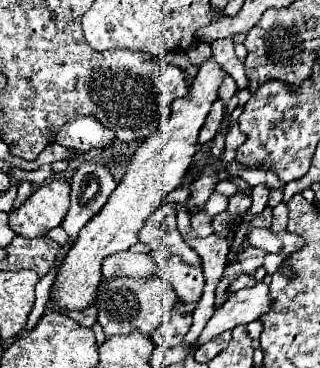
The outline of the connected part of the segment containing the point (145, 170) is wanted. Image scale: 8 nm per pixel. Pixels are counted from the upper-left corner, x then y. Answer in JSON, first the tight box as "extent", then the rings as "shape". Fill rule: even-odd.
{"extent":[50,59,224,311],"shape":[[[214,59],[200,65],[190,91],[182,99],[174,101],[170,119],[164,121],[134,151],[122,181],[112,191],[110,199],[106,201],[102,211],[98,215],[94,215],[92,221],[86,223],[86,227],[80,231],[78,239],[74,241],[72,249],[64,257],[64,261],[58,269],[58,279],[52,285],[52,295],[50,295],[54,311],[86,309],[96,299],[96,291],[102,281],[100,269],[102,269],[104,257],[130,249],[134,243],[138,243],[138,231],[142,229],[144,221],[182,183],[182,179],[190,167],[190,161],[192,161],[194,153],[198,151],[196,139],[198,139],[200,127],[204,125],[204,115],[208,115],[212,103],[216,101],[216,91],[220,87],[222,79],[224,79],[224,69]]]}

